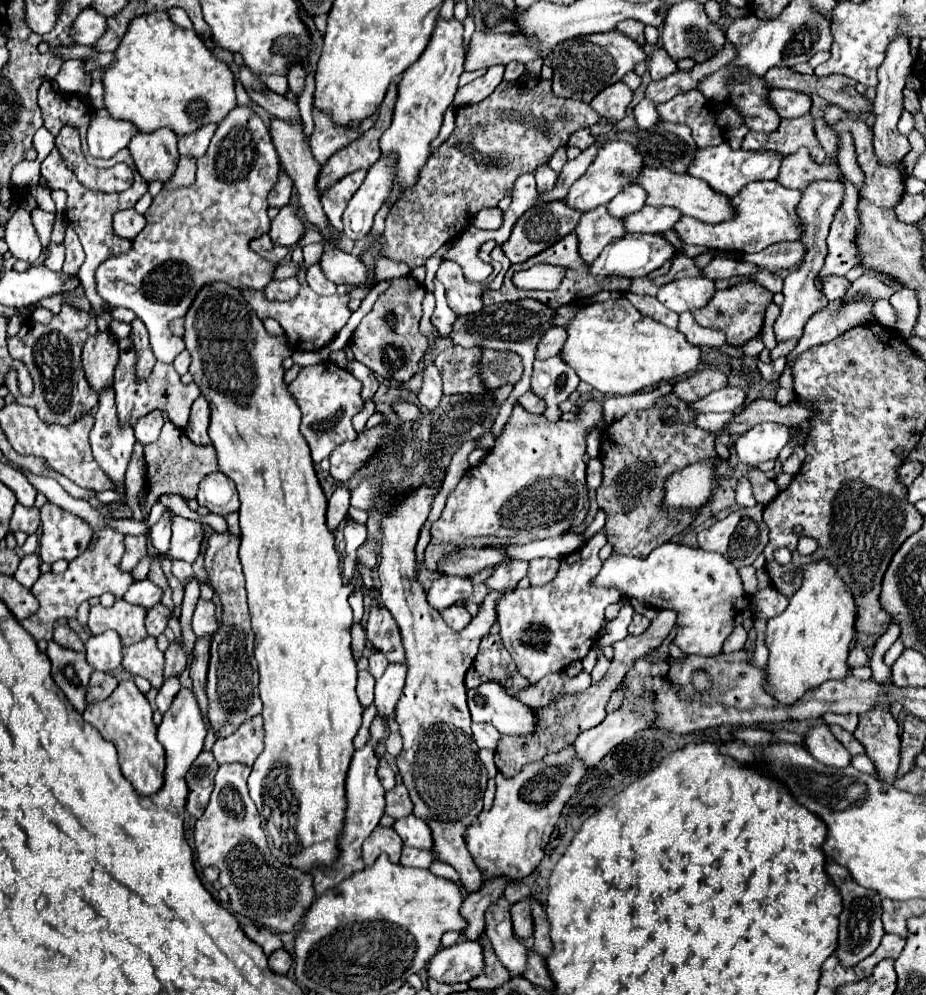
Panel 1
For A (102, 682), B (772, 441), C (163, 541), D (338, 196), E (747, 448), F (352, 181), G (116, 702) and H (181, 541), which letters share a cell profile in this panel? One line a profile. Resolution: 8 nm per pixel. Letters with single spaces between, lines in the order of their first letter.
A
B E
C
D F
G
H

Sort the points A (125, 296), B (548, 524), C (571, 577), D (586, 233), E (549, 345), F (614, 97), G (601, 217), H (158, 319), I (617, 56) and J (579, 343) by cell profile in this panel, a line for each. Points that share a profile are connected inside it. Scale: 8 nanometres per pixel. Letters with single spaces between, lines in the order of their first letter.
A H
B
C
D G
E
F
I
J

